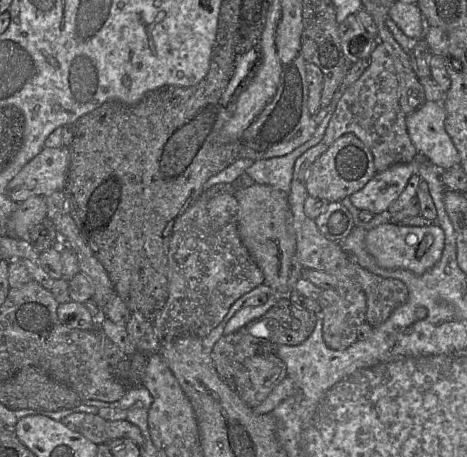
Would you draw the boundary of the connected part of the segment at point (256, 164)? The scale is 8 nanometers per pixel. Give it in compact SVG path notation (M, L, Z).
M333 98L327 106L328 114L323 121L317 125L315 132L309 140L284 156L254 161L253 164L246 169L245 173L251 177L256 184L268 185L288 194L295 161L309 148L318 144L323 138L333 112L331 111L332 101Z

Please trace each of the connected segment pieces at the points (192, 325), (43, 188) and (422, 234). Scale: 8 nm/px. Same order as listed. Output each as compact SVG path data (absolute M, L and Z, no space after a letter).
M230 194L209 200L197 199L175 222L168 247L168 297L153 322L161 346L180 337L206 337L227 315L230 307L245 293L260 286L264 276L238 232L238 201Z
M44 147L8 183L7 194L14 202L21 203L32 196L65 190L69 166L69 147Z
M388 222L367 231L365 248L382 268L406 269L421 275L441 258L444 240L444 231L436 222L426 226L404 226Z

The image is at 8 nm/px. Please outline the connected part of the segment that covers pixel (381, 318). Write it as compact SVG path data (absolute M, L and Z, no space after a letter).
M357 266L356 281L366 296L365 322L371 327L384 323L408 299L408 288L399 279L384 278Z

